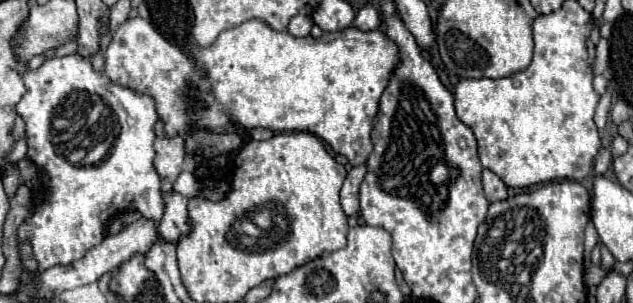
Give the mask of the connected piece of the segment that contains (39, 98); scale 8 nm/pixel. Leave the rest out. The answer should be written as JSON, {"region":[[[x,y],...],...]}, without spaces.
{"region":[[[80,54],[46,58],[36,70],[26,68],[22,80],[28,92],[16,104],[16,112],[26,124],[28,160],[44,174],[44,184],[40,188],[44,198],[36,200],[32,216],[18,226],[18,240],[30,242],[38,262],[36,274],[58,264],[68,266],[82,258],[90,248],[102,242],[106,236],[104,226],[126,212],[140,212],[158,226],[164,200],[160,178],[154,170],[154,124],[158,122],[154,100],[146,94],[112,84],[106,74],[94,72],[90,62]]]}

